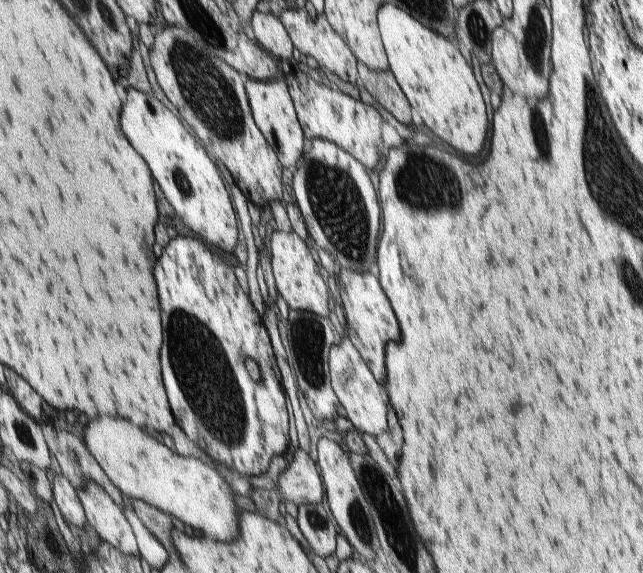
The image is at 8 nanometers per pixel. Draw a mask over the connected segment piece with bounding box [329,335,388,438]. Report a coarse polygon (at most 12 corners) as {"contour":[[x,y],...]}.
{"contour":[[346,335],[330,349],[333,391],[346,417],[376,438],[388,396]]}

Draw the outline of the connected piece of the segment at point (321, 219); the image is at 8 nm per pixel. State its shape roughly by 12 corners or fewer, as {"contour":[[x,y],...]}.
{"contour":[[310,141],[293,190],[310,242],[374,272],[380,206],[360,161]]}

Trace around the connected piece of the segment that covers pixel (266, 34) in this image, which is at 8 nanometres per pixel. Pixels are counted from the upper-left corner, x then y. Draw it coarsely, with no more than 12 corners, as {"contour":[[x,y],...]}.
{"contour":[[272,13],[252,14],[254,41],[278,62],[293,61],[294,42]]}

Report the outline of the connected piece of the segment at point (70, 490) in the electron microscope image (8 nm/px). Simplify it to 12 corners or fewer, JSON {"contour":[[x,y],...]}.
{"contour":[[64,474],[53,481],[67,524],[87,527],[79,489]]}

